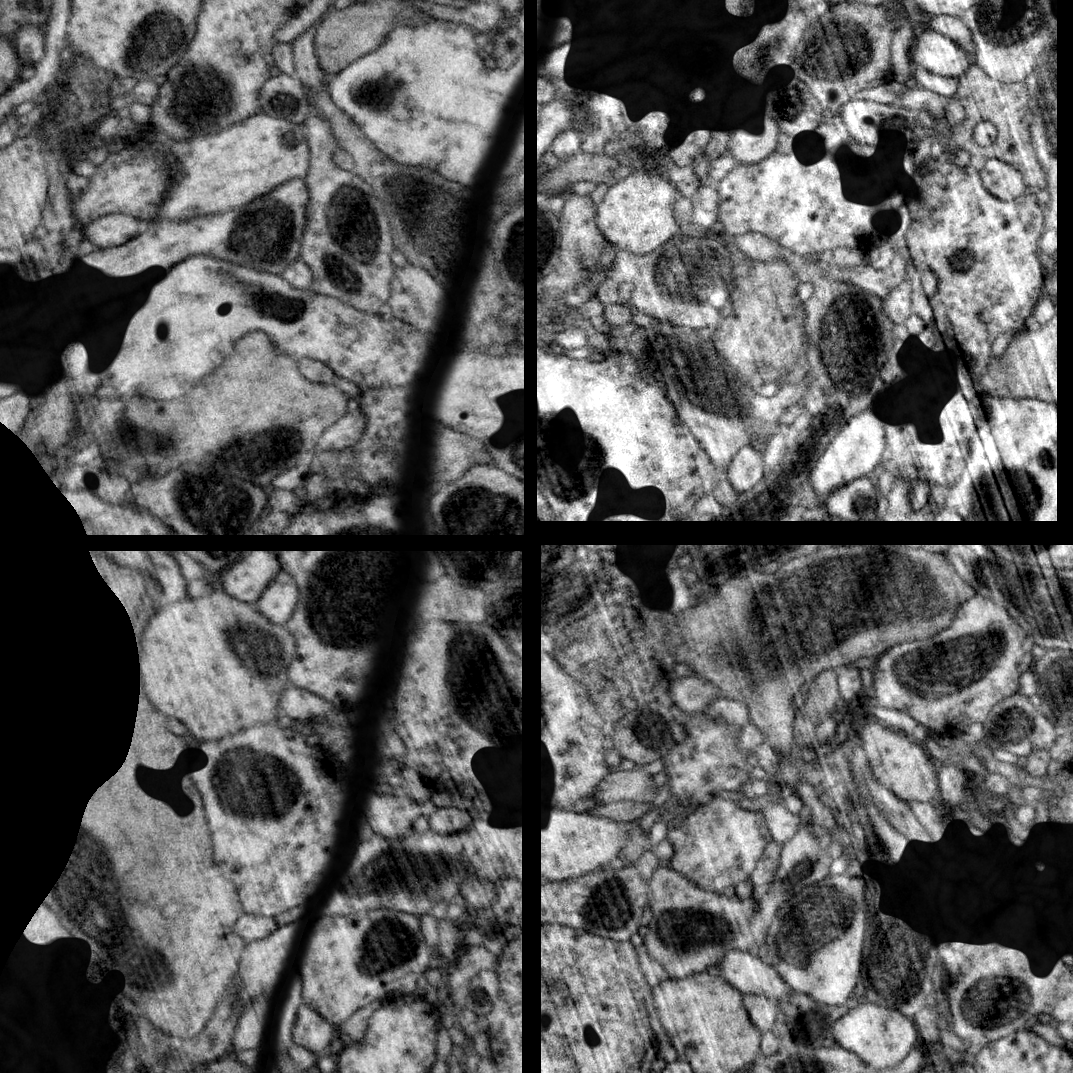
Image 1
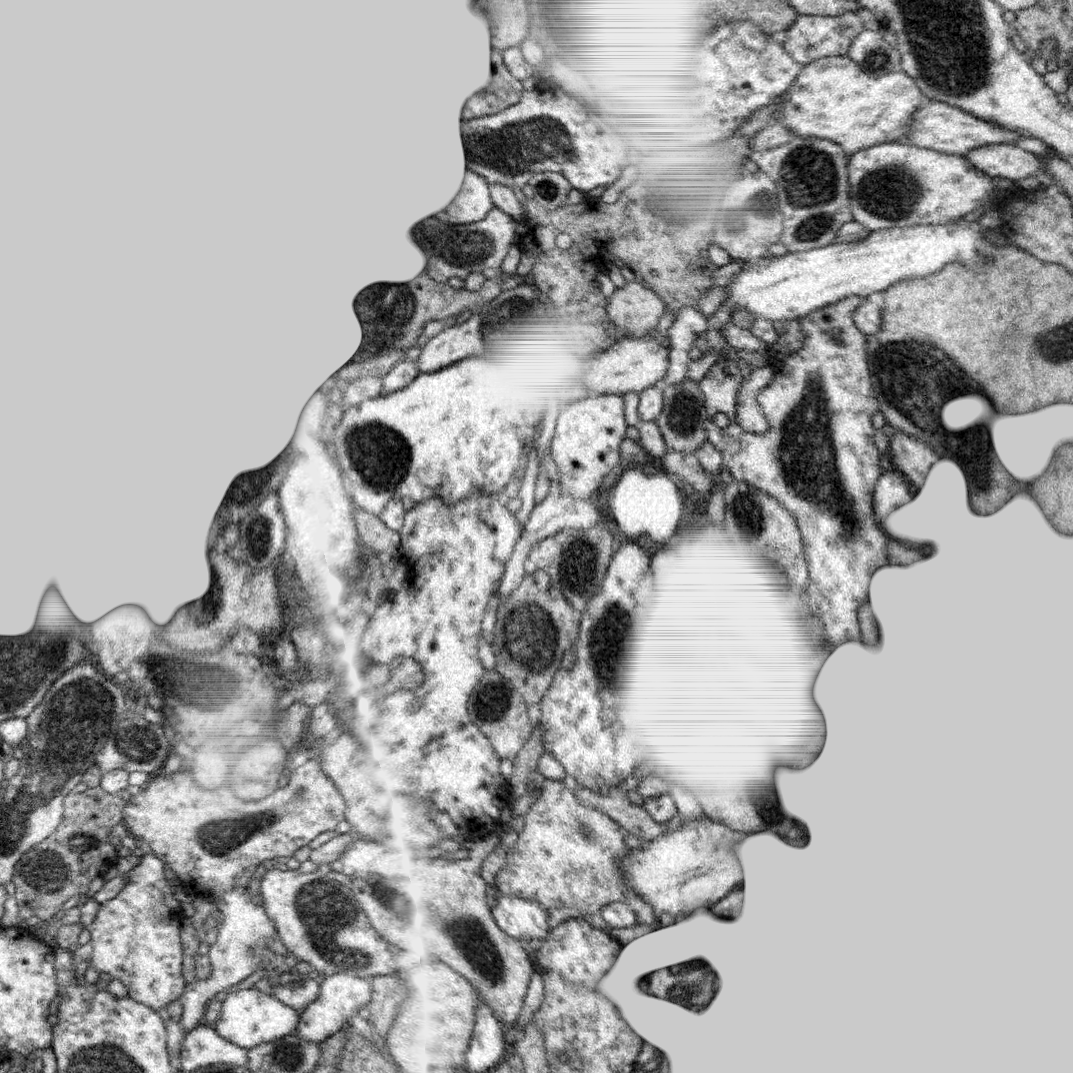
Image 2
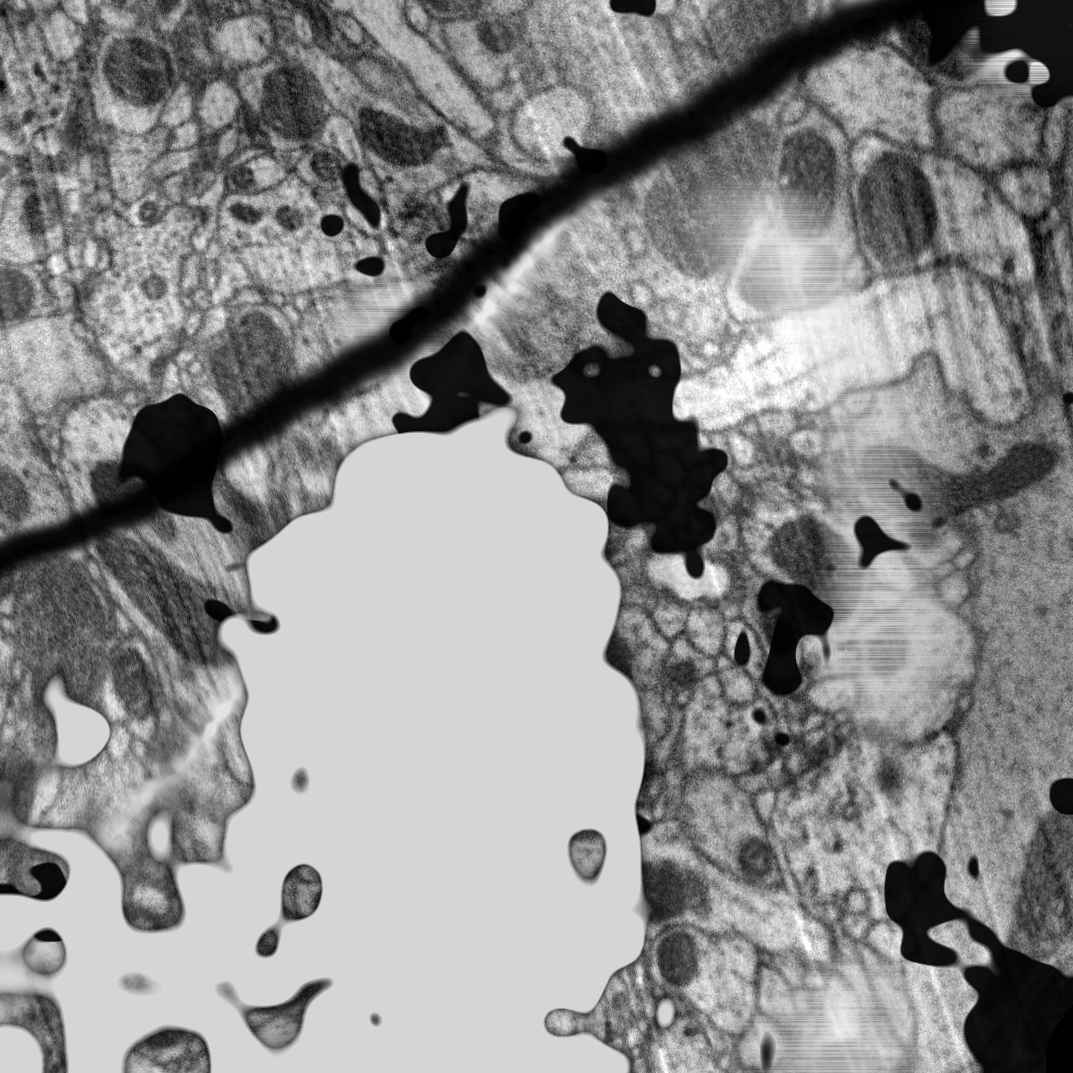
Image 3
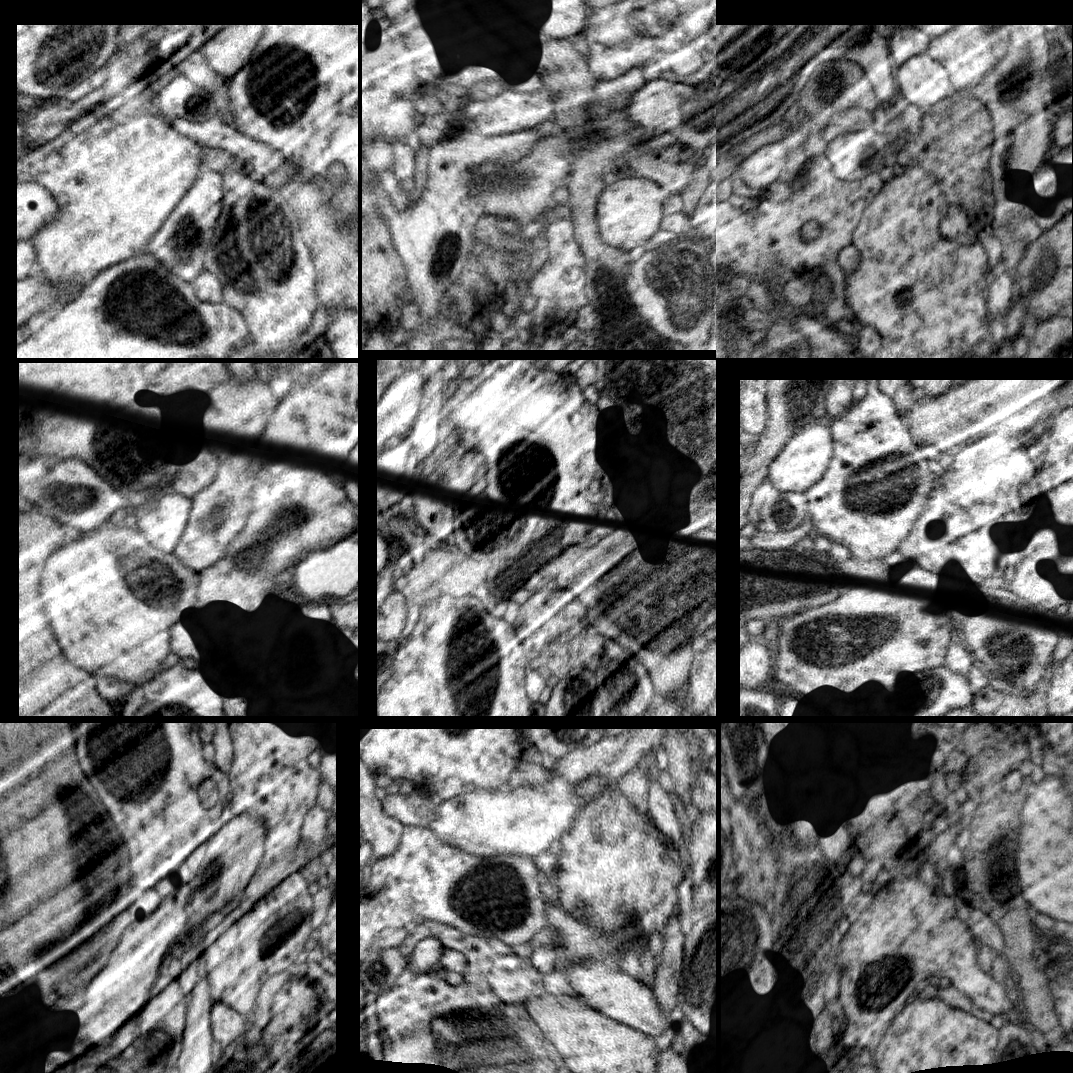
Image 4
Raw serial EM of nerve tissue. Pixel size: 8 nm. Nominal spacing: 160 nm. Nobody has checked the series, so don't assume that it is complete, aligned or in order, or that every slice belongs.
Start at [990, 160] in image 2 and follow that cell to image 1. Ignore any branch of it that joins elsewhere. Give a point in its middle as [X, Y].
[111, 229]

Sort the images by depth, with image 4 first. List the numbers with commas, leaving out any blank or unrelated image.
4, 1, 3, 2

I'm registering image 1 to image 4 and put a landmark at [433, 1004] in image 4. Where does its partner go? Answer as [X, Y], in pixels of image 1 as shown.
[561, 1025]

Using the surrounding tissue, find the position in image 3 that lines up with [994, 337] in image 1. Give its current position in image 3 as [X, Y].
[118, 338]

